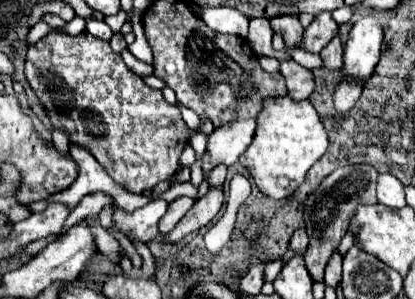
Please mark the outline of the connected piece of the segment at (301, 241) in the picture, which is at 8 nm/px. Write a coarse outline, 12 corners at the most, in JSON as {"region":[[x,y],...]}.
{"region":[[295,230],[289,250],[303,254],[307,250],[307,232]]}

